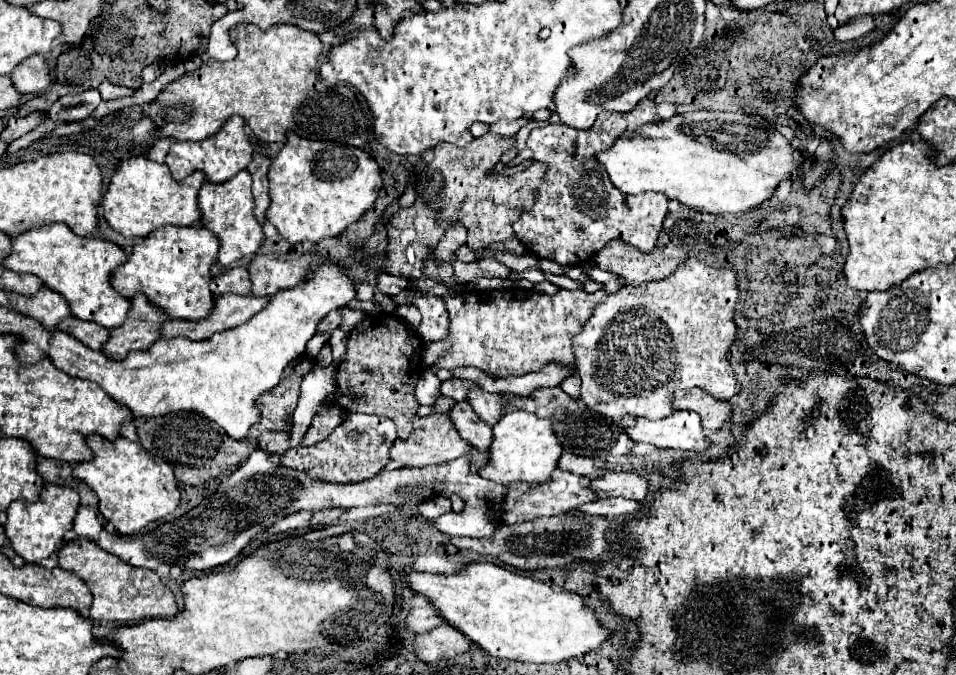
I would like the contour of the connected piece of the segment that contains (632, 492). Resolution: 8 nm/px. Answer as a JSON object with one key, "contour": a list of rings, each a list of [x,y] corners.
{"contour":[[[607,472],[591,480],[591,488],[599,492],[599,498],[621,496],[629,500],[643,500],[647,496],[645,476],[639,476],[633,472]]]}

